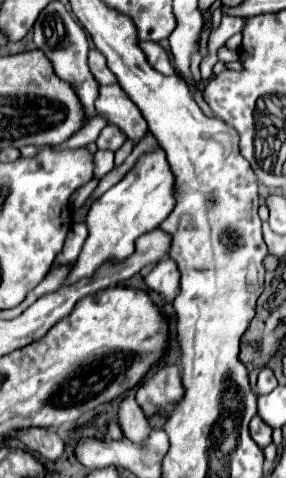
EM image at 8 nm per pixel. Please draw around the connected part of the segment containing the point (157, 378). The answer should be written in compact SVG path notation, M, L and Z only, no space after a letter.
M175 364L159 366L149 378L137 386L137 404L145 414L153 414L157 408L165 408L169 414L173 404L183 396L181 374Z

